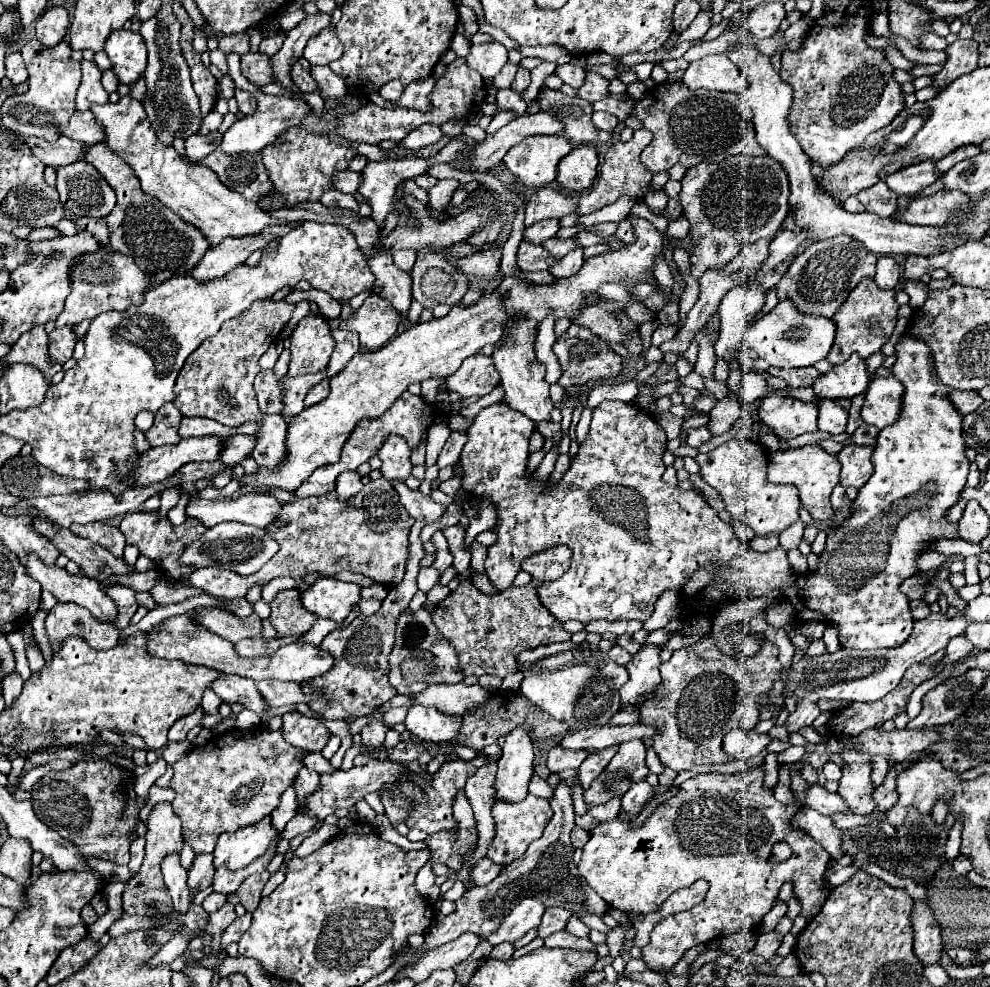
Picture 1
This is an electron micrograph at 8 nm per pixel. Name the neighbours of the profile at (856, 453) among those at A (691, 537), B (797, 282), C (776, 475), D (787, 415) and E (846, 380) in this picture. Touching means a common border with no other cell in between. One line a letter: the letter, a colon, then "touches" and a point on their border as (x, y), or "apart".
A: touches (873, 470)
B: apart
C: touches (840, 467)
D: apart
E: apart

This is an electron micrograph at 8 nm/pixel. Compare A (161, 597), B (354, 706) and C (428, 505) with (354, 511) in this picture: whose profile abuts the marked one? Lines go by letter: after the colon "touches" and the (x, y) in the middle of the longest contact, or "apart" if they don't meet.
A: touches (198, 588)
B: touches (408, 556)
C: touches (400, 502)

